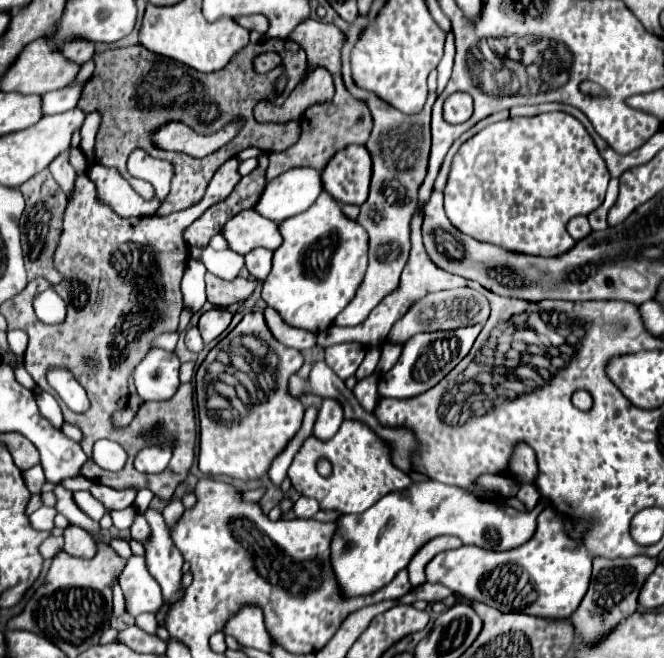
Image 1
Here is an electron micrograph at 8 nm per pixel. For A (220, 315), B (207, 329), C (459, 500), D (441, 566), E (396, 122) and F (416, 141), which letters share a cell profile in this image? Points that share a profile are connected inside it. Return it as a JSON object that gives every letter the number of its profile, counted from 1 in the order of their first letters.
{"A":1,"B":1,"C":2,"D":3,"E":4,"F":4}

